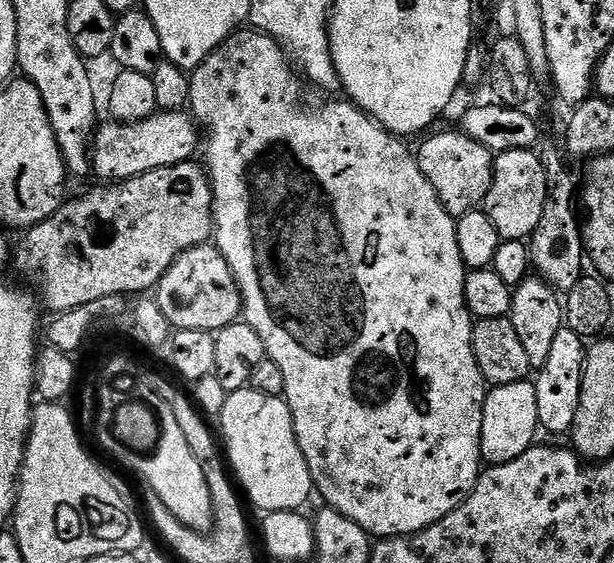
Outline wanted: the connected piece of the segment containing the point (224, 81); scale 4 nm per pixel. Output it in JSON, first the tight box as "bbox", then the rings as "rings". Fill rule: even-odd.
{"bbox":[188,29,488,538],"rings":[[[239,29],[234,31],[229,39],[223,41],[203,63],[195,68],[190,75],[190,101],[188,104],[189,114],[204,135],[204,155],[206,160],[204,166],[207,175],[210,176],[212,184],[212,239],[218,251],[228,261],[232,273],[238,282],[238,288],[242,294],[242,314],[244,322],[256,333],[260,333],[260,341],[264,341],[266,358],[276,361],[280,365],[280,370],[284,372],[284,396],[286,404],[290,407],[290,412],[294,418],[294,432],[298,438],[300,449],[304,453],[305,463],[309,467],[310,475],[313,478],[315,490],[320,493],[322,500],[327,506],[336,508],[349,520],[360,525],[373,538],[394,538],[396,536],[415,535],[428,529],[436,521],[448,517],[458,508],[467,497],[472,493],[472,489],[478,484],[478,476],[484,470],[484,460],[480,449],[480,433],[482,432],[482,422],[484,421],[484,401],[488,394],[488,384],[484,376],[481,375],[480,367],[477,365],[476,353],[473,352],[473,329],[475,320],[470,314],[466,298],[464,297],[464,285],[468,268],[466,262],[460,257],[460,245],[456,241],[456,229],[458,228],[455,216],[444,209],[436,189],[432,189],[432,181],[424,177],[420,169],[415,152],[405,147],[403,140],[399,136],[393,135],[390,131],[385,131],[376,120],[371,119],[360,110],[355,103],[347,101],[345,98],[338,99],[335,103],[302,103],[302,83],[303,80],[296,74],[291,60],[282,44],[277,43],[271,35],[266,35],[263,31],[253,29]]]}

